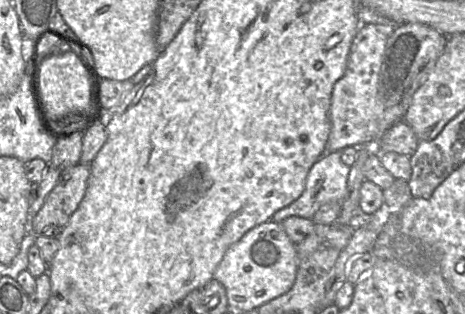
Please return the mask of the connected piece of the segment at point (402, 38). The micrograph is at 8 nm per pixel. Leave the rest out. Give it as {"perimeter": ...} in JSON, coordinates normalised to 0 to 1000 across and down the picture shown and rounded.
{"perimeter":[[[849,76],[832,131],[817,232],[817,299],[832,338],[865,341],[873,363],[888,303],[914,261],[940,188],[953,169],[961,118],[916,76]]]}

